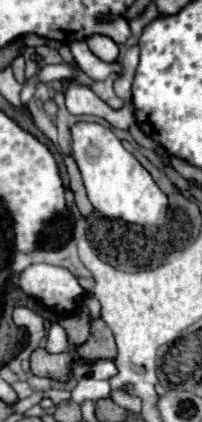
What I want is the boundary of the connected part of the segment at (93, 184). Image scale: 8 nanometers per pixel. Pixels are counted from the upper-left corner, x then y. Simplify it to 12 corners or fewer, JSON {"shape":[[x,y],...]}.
{"shape":[[96,122],[72,128],[92,206],[160,226],[170,202],[152,174]]}

